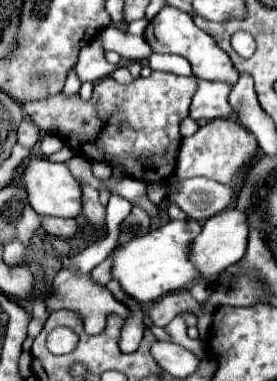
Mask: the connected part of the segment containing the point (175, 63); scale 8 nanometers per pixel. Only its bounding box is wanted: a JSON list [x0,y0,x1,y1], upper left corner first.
[148,53,193,75]

